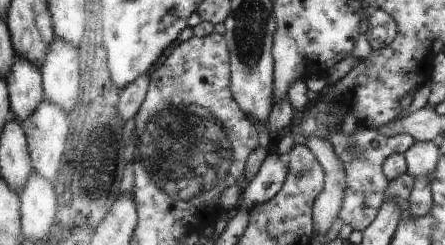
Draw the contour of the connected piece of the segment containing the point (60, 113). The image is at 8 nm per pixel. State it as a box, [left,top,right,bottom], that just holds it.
[20,99,69,181]

